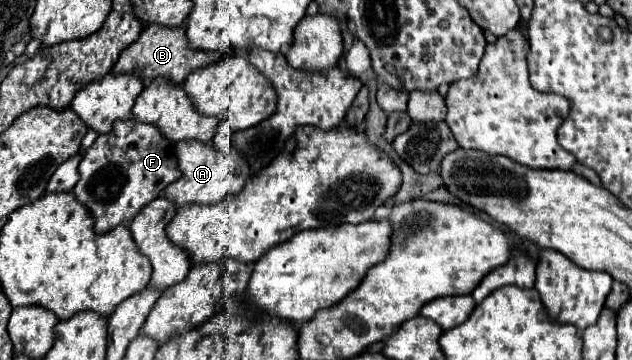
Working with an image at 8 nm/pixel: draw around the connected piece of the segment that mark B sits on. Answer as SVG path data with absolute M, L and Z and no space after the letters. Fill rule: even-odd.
M151 25L151 27L143 29L141 37L135 43L131 43L127 49L123 49L123 53L111 73L133 73L139 79L143 79L145 83L149 83L157 77L165 77L173 85L181 85L189 73L193 73L195 69L213 65L219 59L221 59L219 53L203 53L203 51L189 49L187 39L185 39L185 27L177 27L177 29L165 27L163 29L159 25Z

